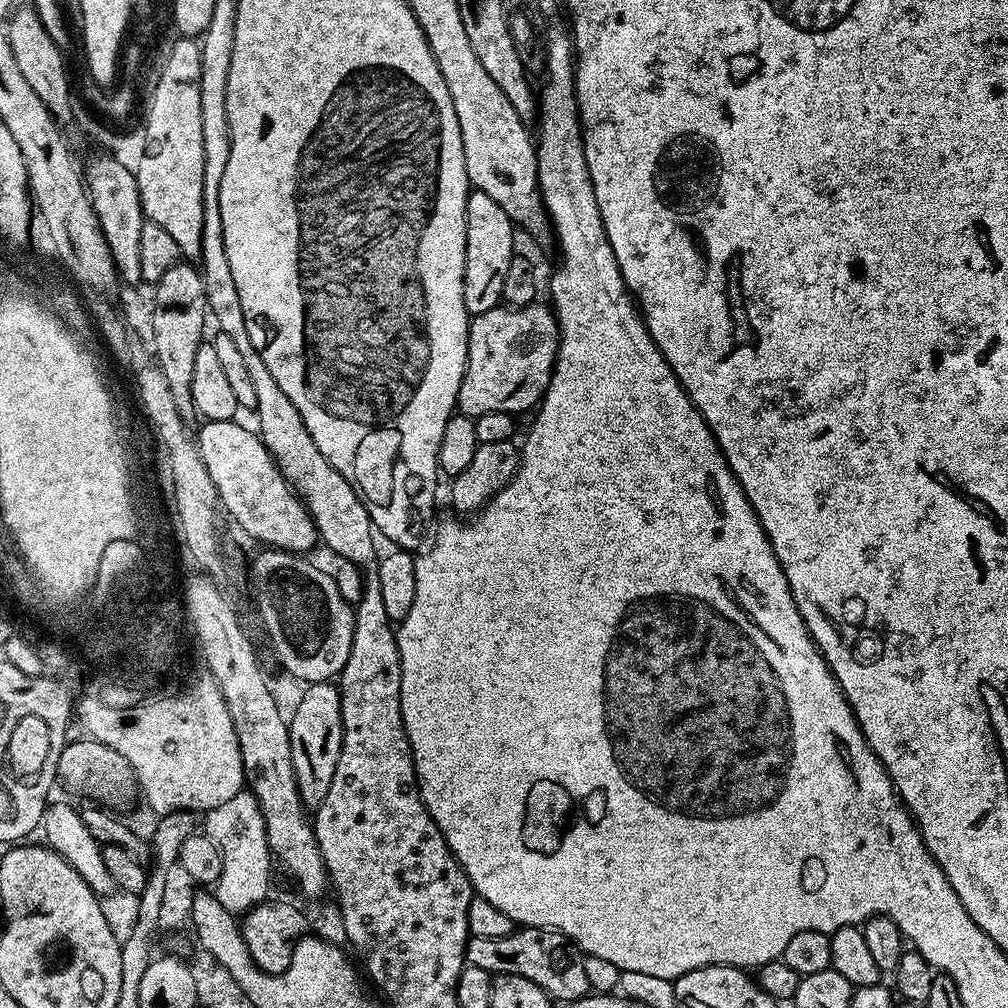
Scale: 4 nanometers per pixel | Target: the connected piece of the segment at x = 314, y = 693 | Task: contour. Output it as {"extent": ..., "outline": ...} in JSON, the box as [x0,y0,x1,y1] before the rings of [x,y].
{"extent":[289,682,342,808],"outline":[[[330,682],[309,685],[289,719],[291,758],[294,762],[296,785],[305,807],[317,808],[325,800],[338,754],[341,752],[342,720],[339,689]]]}

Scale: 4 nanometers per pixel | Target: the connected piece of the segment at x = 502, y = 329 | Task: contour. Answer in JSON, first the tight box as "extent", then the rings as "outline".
{"extent":[458,316,545,417],"outline":[[[481,316],[471,317],[468,326],[468,364],[464,368],[464,377],[460,383],[458,408],[465,416],[478,417],[491,412],[510,412],[521,414],[528,407],[535,405],[544,395],[545,388],[532,388],[528,384],[528,368],[520,364],[524,360],[524,328],[532,328],[532,320],[516,320],[516,316]]]}

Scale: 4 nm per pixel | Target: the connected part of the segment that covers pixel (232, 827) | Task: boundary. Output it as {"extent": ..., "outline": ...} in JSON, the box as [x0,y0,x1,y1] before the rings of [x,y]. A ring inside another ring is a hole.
{"extent":[204,790,272,914],"outline":[[[241,790],[234,798],[215,807],[205,815],[204,832],[222,853],[223,870],[214,886],[214,894],[223,908],[233,914],[243,914],[263,903],[269,897],[272,855],[256,796],[251,791]]]}

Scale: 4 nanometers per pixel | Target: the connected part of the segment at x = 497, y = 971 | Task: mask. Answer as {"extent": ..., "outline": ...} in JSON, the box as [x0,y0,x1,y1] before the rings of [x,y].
{"extent":[465,928,591,1002],"outline":[[[520,928],[500,938],[471,937],[465,952],[465,961],[487,975],[509,975],[534,982],[555,1001],[574,1002],[587,995],[591,988],[586,978],[584,954],[568,936],[552,929]]]}

